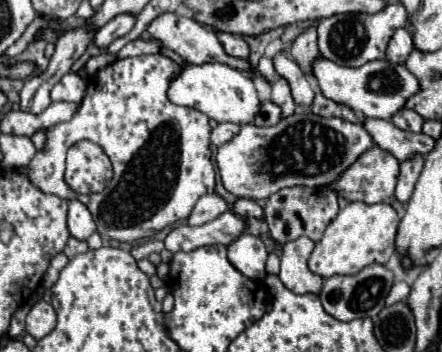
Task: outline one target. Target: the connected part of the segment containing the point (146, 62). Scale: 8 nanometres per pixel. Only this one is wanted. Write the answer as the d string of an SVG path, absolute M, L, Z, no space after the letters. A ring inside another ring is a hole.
M164 54L116 60L108 64L104 70L96 72L92 78L88 78L90 86L86 88L86 96L74 118L68 122L60 122L60 126L54 126L52 130L46 132L48 138L46 148L42 152L36 152L36 156L28 164L30 182L46 194L56 194L64 200L84 202L94 216L98 232L118 242L136 242L142 238L150 238L174 222L180 220L186 222L198 198L214 192L216 172L212 164L212 150L210 150L212 128L208 116L192 108L176 106L166 96L170 82L180 72L182 72L180 64ZM80 140L90 140L102 146L114 166L114 178L102 192L78 194L64 180L66 152L72 144Z

